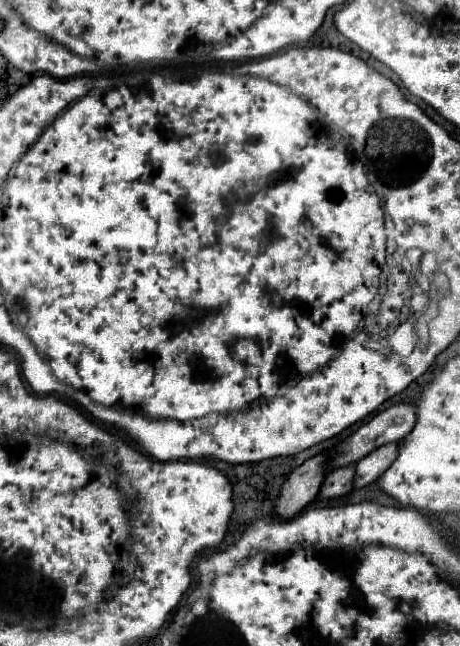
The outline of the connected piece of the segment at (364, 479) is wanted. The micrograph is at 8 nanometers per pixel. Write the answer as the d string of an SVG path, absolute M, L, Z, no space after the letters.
M399 442L385 444L377 448L375 452L367 454L363 460L357 462L357 478L355 478L355 488L363 488L375 480L381 478L381 474L395 462L399 454Z

